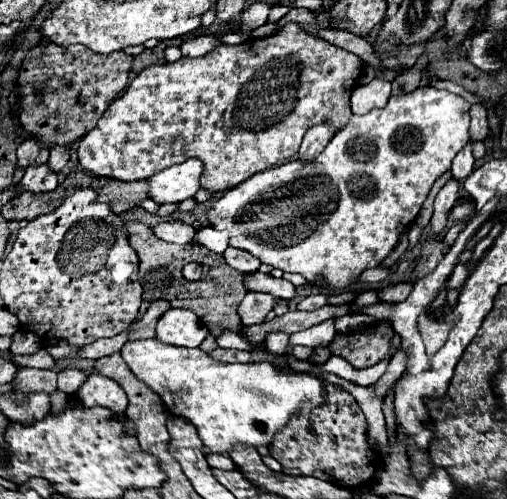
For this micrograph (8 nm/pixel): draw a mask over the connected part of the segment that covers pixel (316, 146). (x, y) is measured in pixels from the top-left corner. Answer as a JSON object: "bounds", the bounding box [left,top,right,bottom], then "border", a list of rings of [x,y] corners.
{"bounds":[298,124,334,162],"border":[[[322,124],[322,126],[314,126],[306,132],[304,140],[302,140],[302,146],[298,150],[298,160],[302,162],[312,162],[324,148],[326,144],[330,142],[330,138],[334,136],[334,128]]]}

